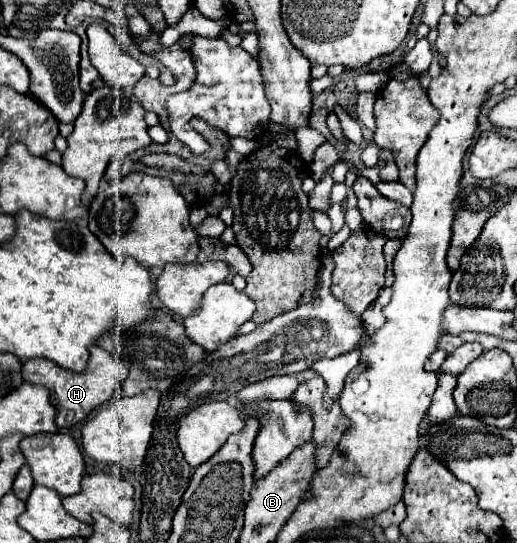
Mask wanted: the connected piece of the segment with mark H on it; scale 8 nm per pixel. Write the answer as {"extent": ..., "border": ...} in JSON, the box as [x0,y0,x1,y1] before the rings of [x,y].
{"extent":[23,346,129,428],"border":[[[99,346],[91,348],[89,366],[81,374],[75,374],[71,370],[59,368],[53,362],[43,360],[43,358],[33,358],[33,360],[27,360],[23,364],[23,378],[25,378],[25,382],[41,384],[41,386],[49,388],[51,400],[53,400],[55,408],[59,410],[59,414],[57,414],[57,426],[59,428],[73,428],[73,426],[77,426],[79,422],[83,422],[89,416],[89,412],[93,412],[101,404],[109,402],[113,398],[115,390],[125,382],[127,374],[129,374],[127,366],[121,360],[113,358],[107,350],[103,350]]]}

